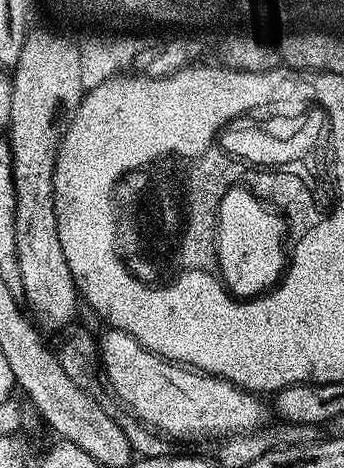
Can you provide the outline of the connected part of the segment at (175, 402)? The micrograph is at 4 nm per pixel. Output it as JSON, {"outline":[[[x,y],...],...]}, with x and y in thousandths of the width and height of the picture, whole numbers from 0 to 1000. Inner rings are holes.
{"outline":[[[311,699],[305,707],[297,726],[291,718],[291,778],[308,784],[320,835],[416,906],[474,934],[587,940],[596,932],[695,932],[703,923],[753,921],[776,904],[773,872],[741,840],[433,752],[343,701]]]}

